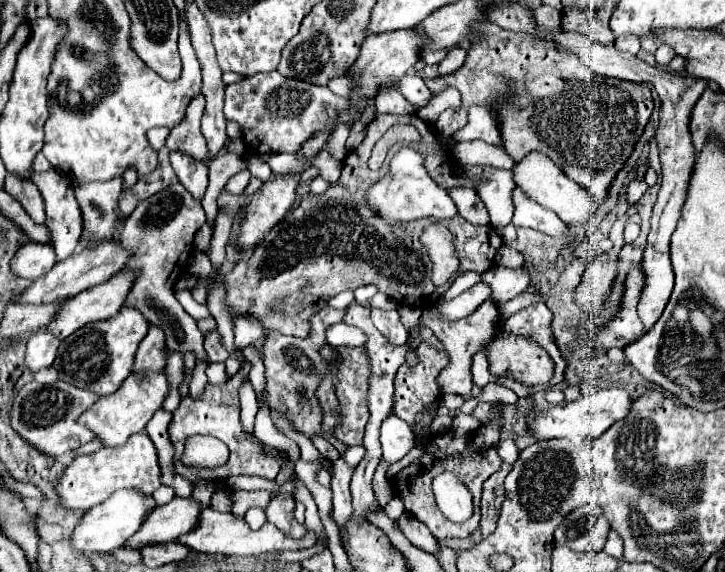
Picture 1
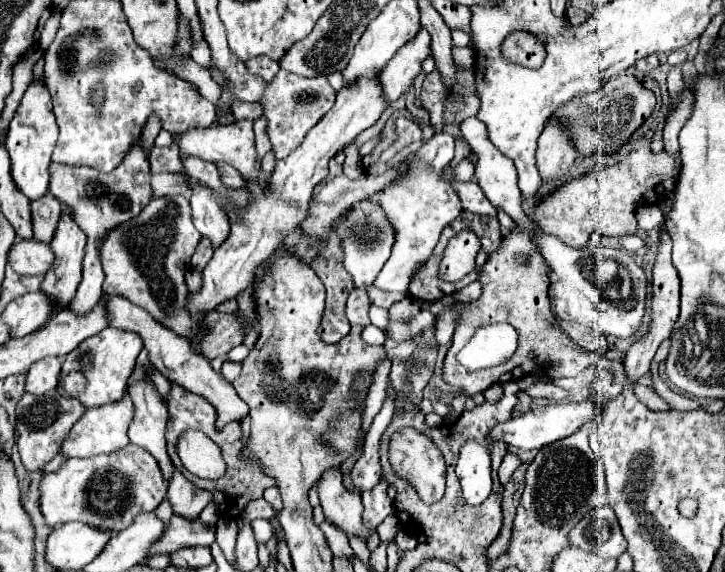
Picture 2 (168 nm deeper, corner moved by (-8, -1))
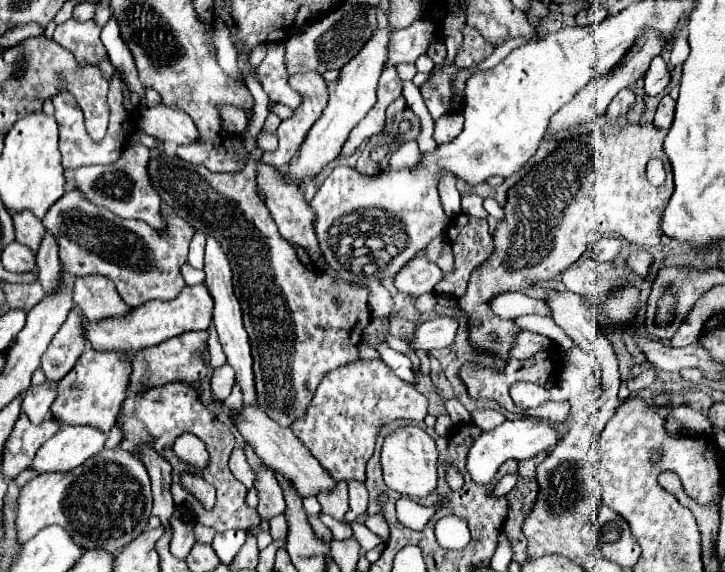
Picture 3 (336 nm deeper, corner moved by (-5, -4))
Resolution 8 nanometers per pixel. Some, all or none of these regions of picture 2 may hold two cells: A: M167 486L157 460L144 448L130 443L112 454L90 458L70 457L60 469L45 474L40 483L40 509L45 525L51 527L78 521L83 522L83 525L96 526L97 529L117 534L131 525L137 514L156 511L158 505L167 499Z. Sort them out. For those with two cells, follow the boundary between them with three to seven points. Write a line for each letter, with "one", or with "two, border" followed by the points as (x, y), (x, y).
A: one

